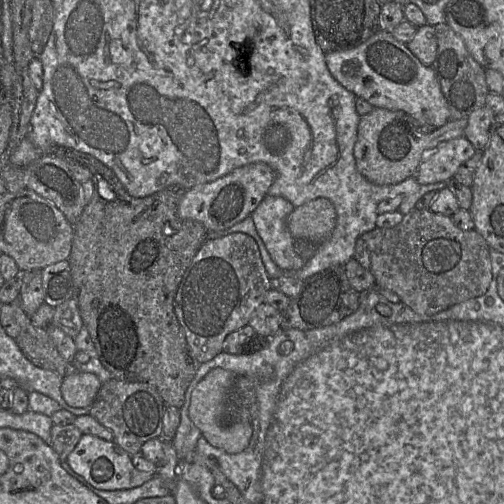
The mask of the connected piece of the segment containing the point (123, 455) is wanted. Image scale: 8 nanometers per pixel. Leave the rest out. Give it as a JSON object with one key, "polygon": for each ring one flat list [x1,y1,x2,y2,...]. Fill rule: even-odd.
{"polygon":[[83,434,74,450,67,457,70,467,87,482,101,490,130,489,144,484,157,473,140,471,134,467,132,456,114,441,106,441,94,435]]}

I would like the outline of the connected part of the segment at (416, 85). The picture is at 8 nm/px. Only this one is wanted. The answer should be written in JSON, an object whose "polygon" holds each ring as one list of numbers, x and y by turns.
{"polygon":[[379,30,360,45,325,54,326,66,344,88,375,108,403,111,421,124,442,127,450,121,450,111,431,66,423,65,391,33]]}

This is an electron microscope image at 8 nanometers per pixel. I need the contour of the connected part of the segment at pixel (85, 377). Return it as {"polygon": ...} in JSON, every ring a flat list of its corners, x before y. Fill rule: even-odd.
{"polygon":[[74,372,63,378,61,392,68,405,74,408,91,407,101,385,94,373]]}

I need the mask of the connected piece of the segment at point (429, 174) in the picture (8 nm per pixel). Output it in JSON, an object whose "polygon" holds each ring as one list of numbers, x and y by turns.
{"polygon":[[464,136,441,142,420,163,414,178,420,184,447,182,476,149]]}

